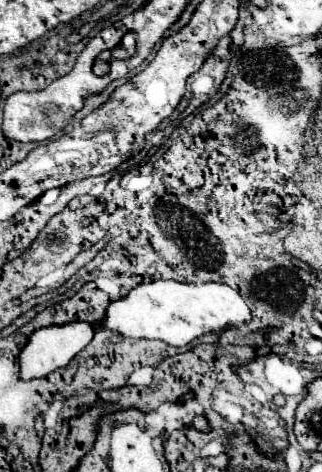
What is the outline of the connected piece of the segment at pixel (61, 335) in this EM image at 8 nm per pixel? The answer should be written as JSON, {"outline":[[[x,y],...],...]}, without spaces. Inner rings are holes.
{"outline":[[[80,321],[66,323],[60,327],[44,327],[44,329],[34,331],[30,335],[30,341],[26,343],[26,347],[20,353],[20,377],[36,379],[36,377],[44,377],[60,367],[66,367],[72,361],[72,357],[90,343],[92,337],[94,337],[94,327],[90,323],[80,323]]]}

